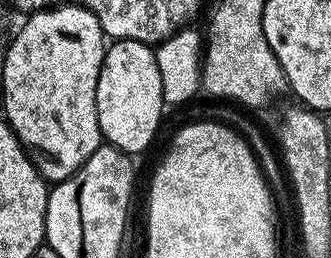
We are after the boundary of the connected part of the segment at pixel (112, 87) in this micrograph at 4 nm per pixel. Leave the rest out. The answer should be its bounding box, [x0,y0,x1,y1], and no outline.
[96,39,166,157]

